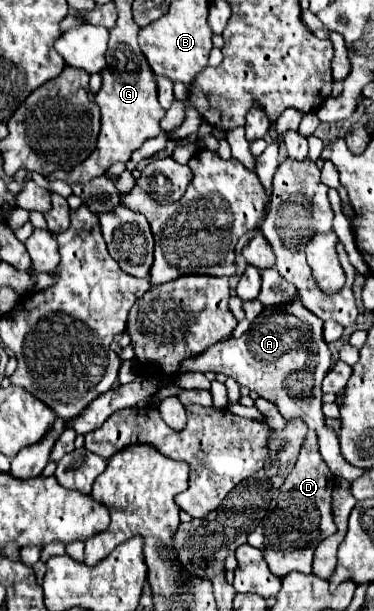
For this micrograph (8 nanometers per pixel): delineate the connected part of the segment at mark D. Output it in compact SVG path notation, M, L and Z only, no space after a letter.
M309 431L299 459L293 467L293 471L287 475L285 483L273 491L273 501L269 505L267 519L249 535L247 543L253 547L259 547L263 551L263 557L277 577L283 577L291 571L299 573L311 573L313 563L313 551L325 537L331 537L337 527L333 523L331 513L331 491L335 487L335 477L331 471L327 471L327 465L323 463L317 447L315 433Z

